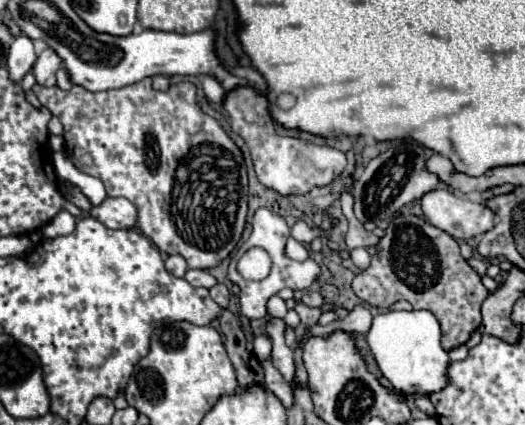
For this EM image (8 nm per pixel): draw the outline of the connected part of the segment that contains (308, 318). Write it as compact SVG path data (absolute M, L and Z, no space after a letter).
M297 305L297 307L295 307L295 311L297 311L297 313L299 313L299 317L301 317L299 327L295 329L297 339L301 339L301 337L303 337L303 333L307 333L307 329L309 329L309 327L317 325L319 315L321 315L321 309L317 309L317 307L305 307L305 305Z

